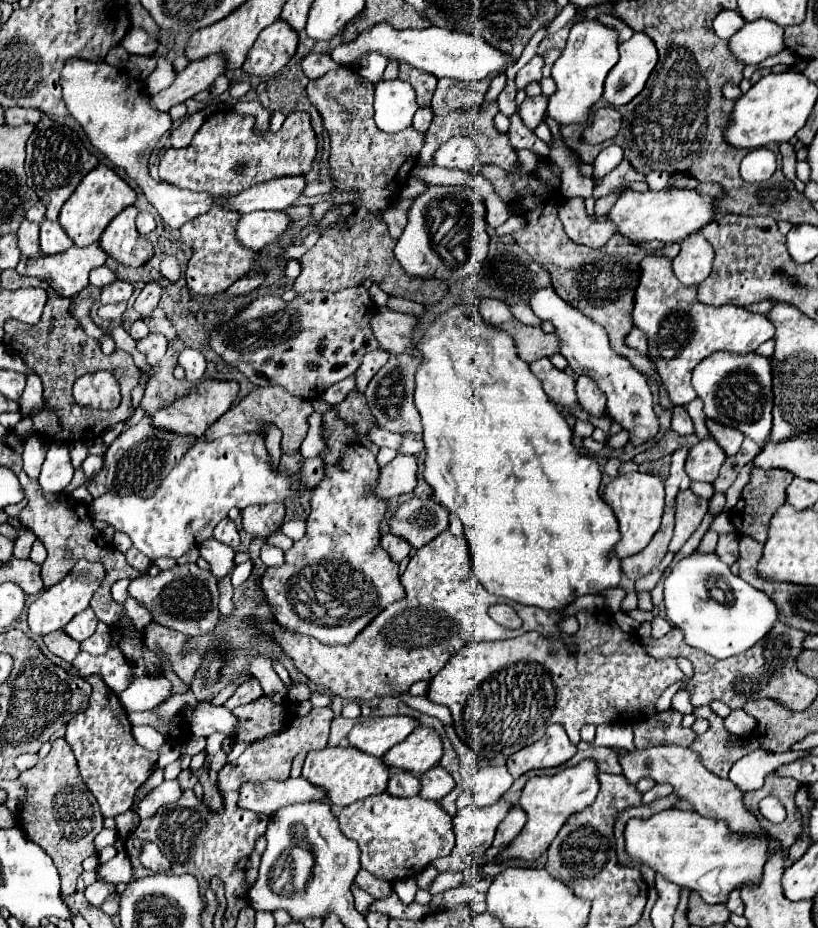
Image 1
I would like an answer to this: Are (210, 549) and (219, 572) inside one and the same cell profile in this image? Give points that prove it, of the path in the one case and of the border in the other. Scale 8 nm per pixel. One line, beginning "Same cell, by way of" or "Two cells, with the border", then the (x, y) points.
Same cell, by way of (217, 560)

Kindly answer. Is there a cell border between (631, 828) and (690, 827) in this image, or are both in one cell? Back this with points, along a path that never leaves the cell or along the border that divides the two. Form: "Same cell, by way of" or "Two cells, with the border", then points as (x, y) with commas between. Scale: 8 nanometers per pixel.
Same cell, by way of (661, 828)

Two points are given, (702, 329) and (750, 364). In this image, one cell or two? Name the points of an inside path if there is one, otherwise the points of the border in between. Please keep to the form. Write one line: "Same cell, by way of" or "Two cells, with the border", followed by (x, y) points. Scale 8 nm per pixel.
Two cells, with the border (698, 398), (698, 393), (692, 386), (692, 372), (703, 359), (719, 351), (737, 355), (748, 355), (755, 352)

